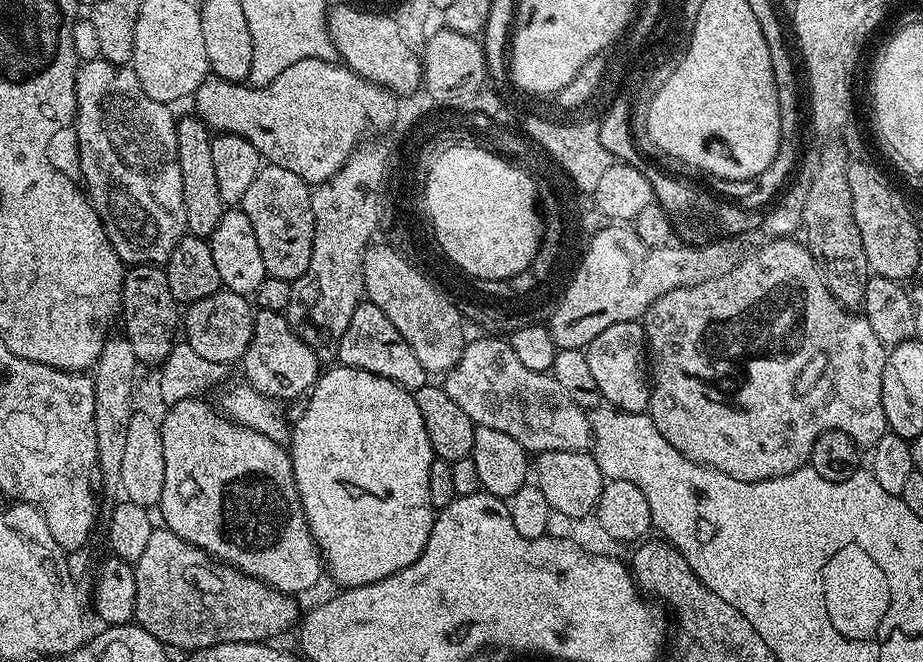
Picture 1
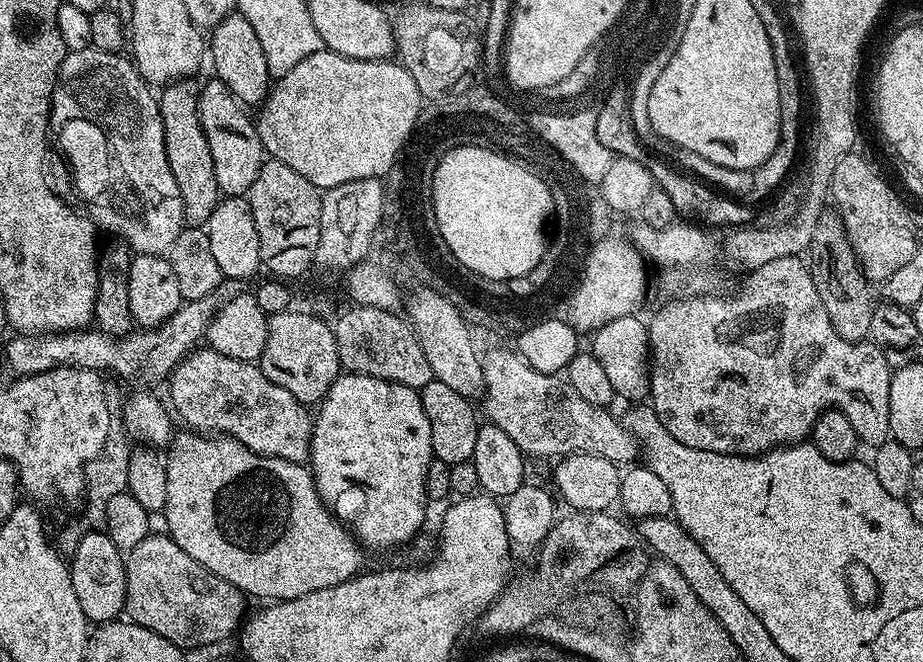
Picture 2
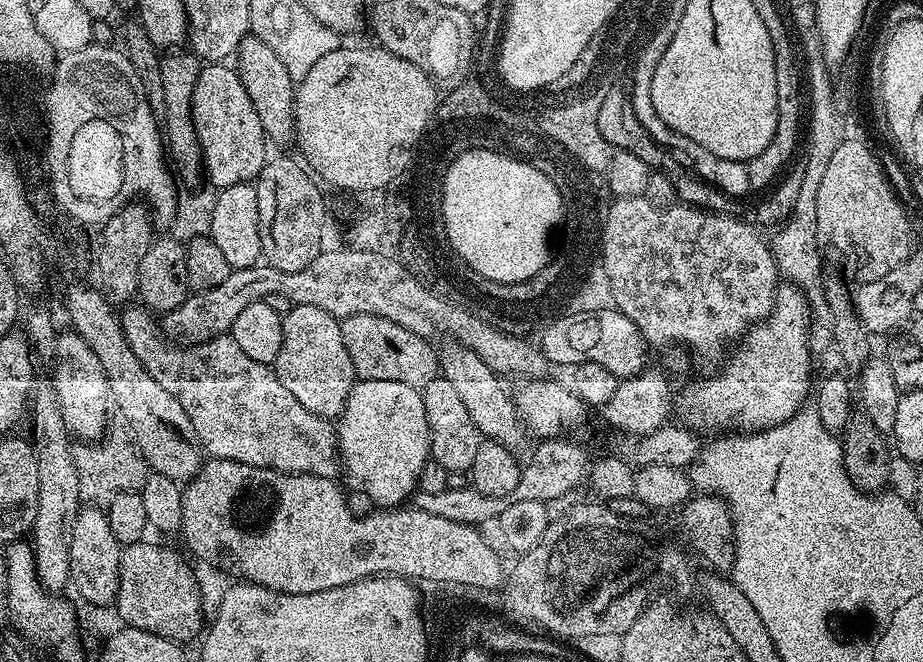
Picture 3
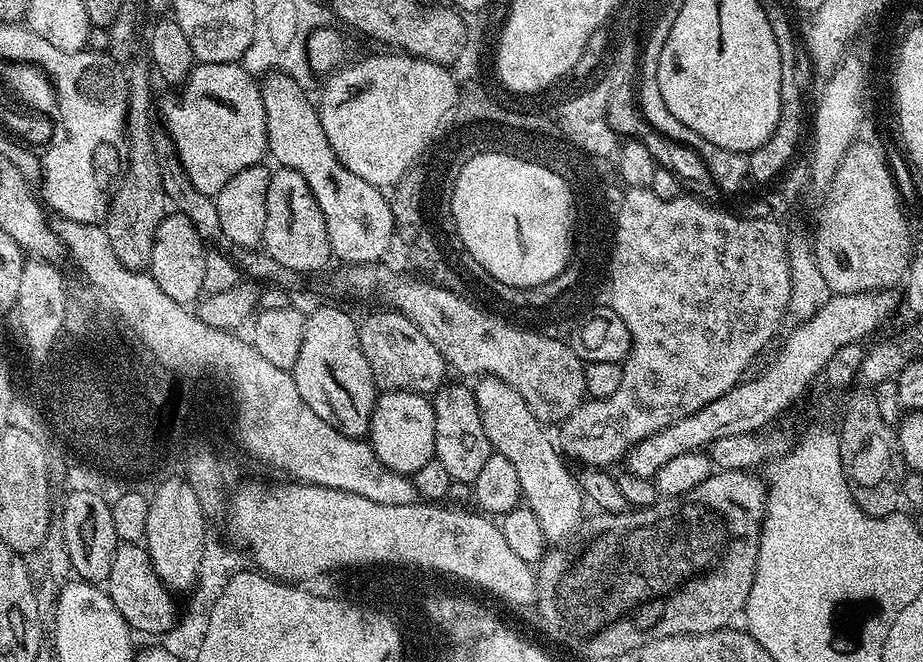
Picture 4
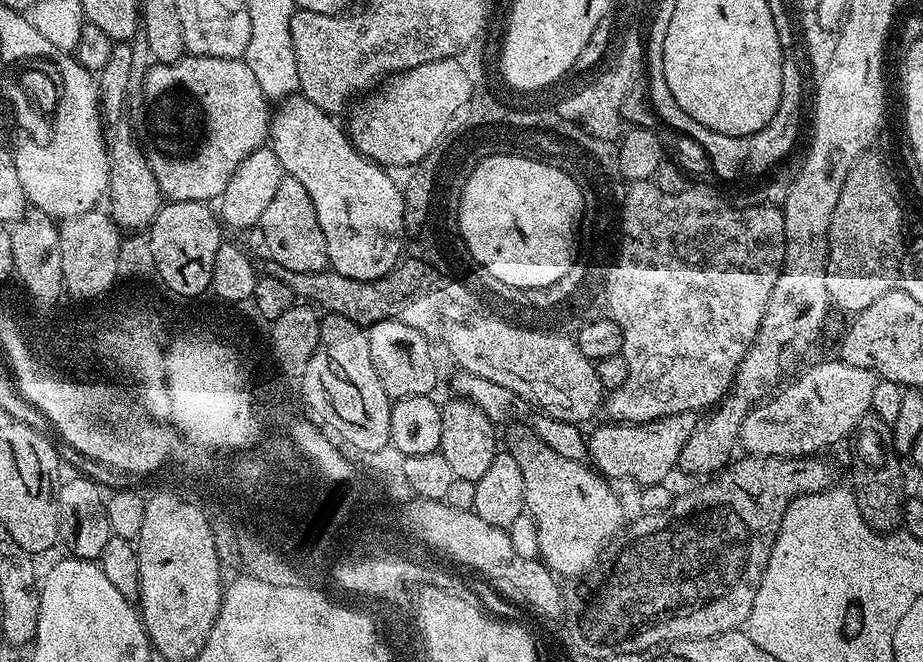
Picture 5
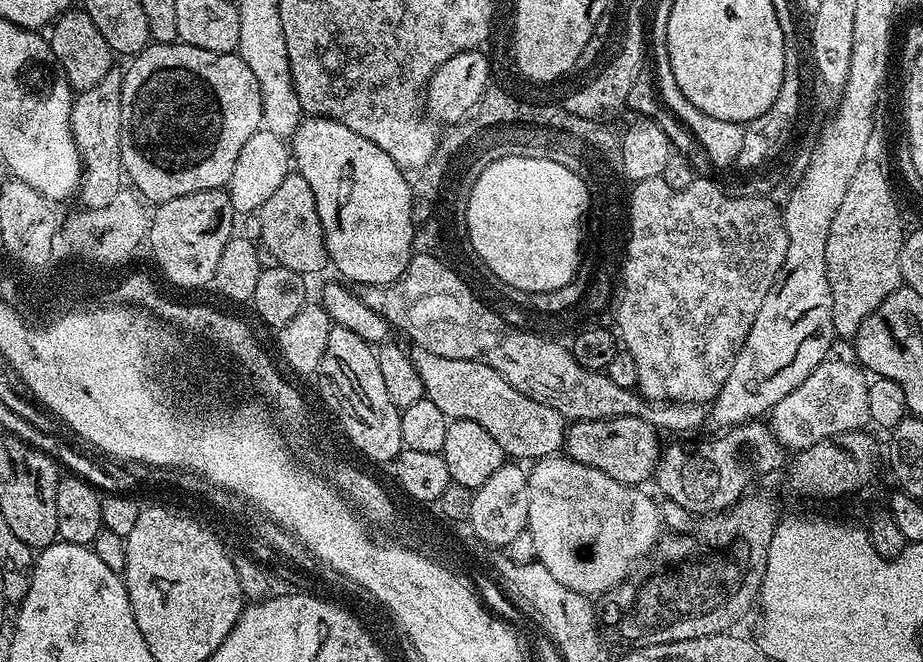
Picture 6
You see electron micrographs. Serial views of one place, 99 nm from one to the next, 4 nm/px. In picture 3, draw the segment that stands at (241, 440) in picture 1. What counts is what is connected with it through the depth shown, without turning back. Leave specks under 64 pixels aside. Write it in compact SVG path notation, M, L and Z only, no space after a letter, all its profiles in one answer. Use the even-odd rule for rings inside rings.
M209 459L201 463L200 471L187 481L183 489L182 498L182 537L188 543L188 548L200 560L221 568L224 572L236 576L237 581L266 586L275 592L282 594L314 594L331 588L347 588L356 580L364 580L368 577L379 578L392 576L395 578L407 578L408 576L422 576L426 581L434 585L459 585L468 588L496 588L499 589L506 580L506 564L500 561L500 556L488 545L488 540L483 536L479 527L463 524L462 522L449 522L447 518L438 518L438 514L426 514L426 510L418 510L415 506L398 506L393 510L372 510L369 516L355 516L348 500L344 497L342 489L336 485L335 479L327 476L307 476L306 474L294 474L293 472L279 472L269 468L258 466L246 466L242 462L232 460Z

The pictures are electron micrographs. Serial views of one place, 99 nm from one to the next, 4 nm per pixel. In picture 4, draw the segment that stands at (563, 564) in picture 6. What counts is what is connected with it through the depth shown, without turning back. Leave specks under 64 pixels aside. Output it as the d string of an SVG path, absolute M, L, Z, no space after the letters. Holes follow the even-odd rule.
M482 376L475 381L474 391L478 414L482 414L482 430L490 438L492 451L507 458L518 474L523 503L538 518L545 541L560 546L576 532L584 516L586 501L580 491L579 479L567 468L565 457L548 437L549 429L532 413L526 398L506 382L493 376Z

